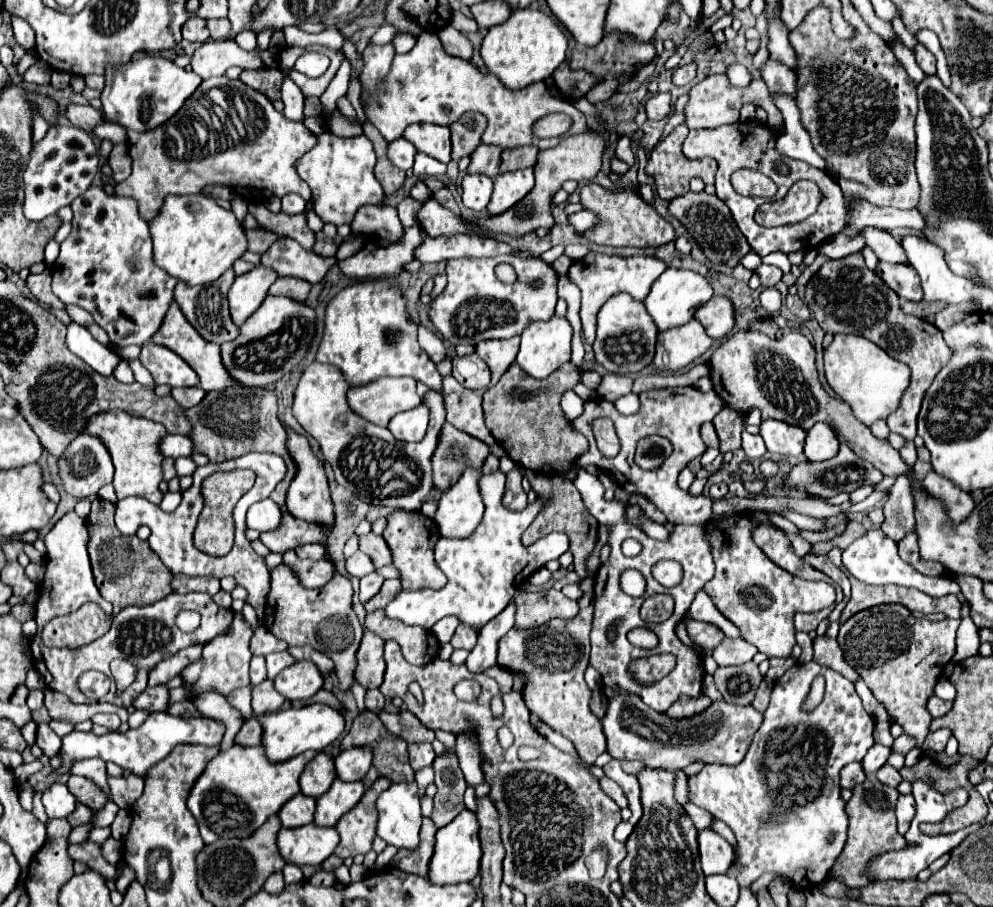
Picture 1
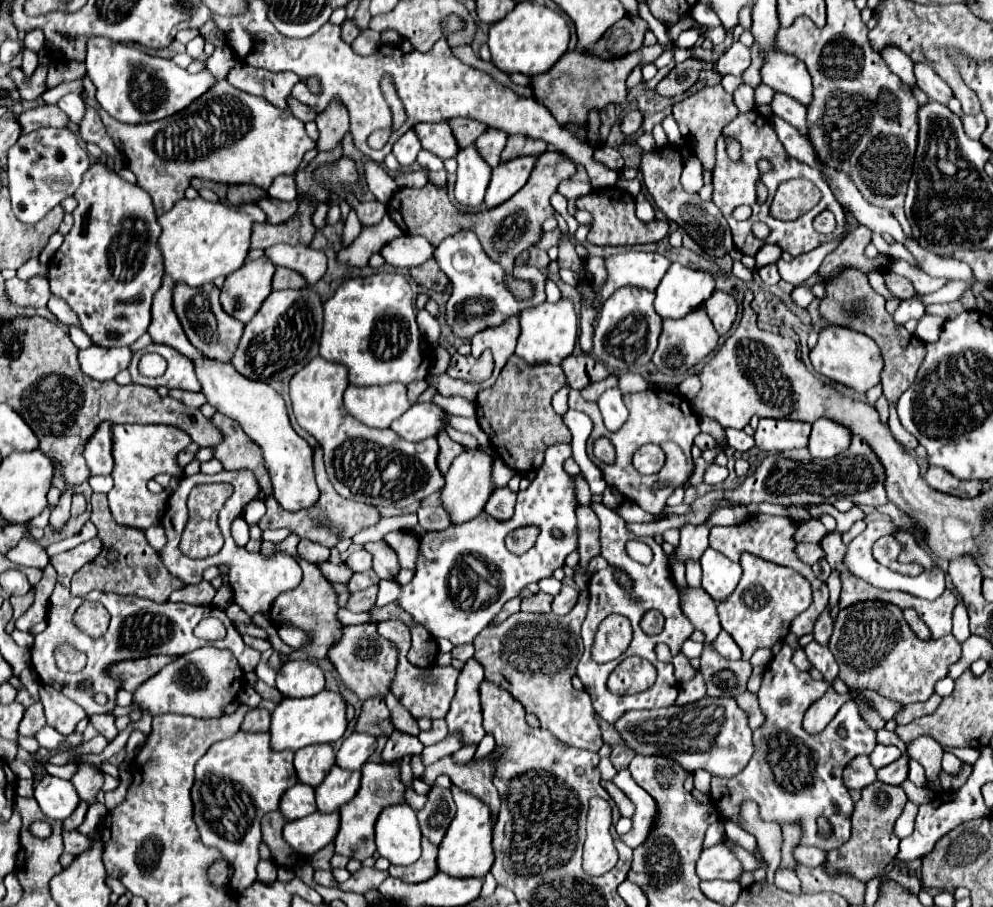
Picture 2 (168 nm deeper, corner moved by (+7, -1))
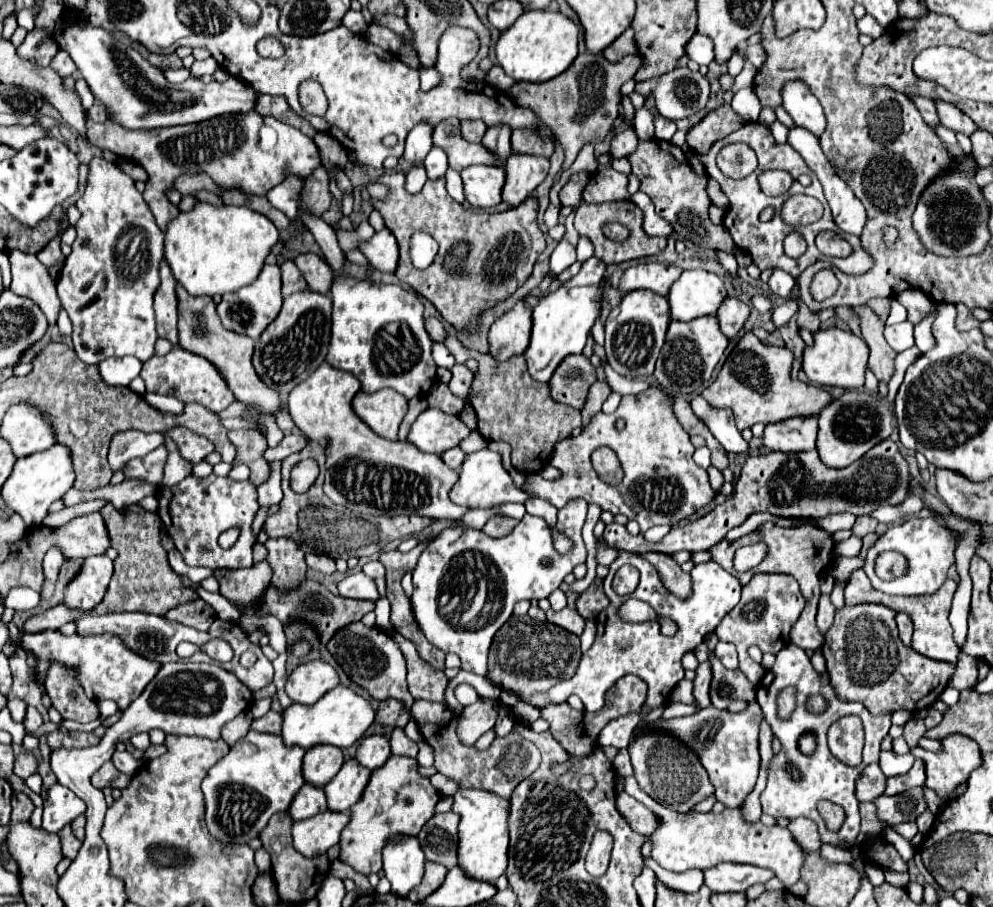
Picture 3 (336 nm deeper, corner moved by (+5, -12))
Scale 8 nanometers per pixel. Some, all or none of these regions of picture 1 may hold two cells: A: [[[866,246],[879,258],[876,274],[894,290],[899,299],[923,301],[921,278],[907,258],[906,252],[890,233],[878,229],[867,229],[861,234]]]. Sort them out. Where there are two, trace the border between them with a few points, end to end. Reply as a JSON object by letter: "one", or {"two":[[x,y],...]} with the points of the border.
{"A":{"two":[[879,261],[894,264],[909,265]]}}

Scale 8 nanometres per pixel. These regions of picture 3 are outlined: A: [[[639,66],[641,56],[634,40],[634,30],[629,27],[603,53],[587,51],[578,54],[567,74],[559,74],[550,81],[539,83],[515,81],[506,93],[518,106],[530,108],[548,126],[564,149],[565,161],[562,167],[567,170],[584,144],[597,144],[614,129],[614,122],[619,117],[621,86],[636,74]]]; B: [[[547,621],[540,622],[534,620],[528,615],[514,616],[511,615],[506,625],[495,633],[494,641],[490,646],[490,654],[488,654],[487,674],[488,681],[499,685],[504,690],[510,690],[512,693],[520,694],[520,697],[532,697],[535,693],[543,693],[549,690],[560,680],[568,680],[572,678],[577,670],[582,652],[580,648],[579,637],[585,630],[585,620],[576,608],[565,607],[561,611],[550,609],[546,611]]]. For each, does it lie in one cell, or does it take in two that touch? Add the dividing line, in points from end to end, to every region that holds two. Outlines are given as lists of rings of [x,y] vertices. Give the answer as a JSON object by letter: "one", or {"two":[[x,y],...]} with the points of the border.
{"A":{"two":[[603,53],[608,60],[613,62],[624,55],[637,53]]},"B":{"two":[[547,621],[563,627],[578,637]]}}

